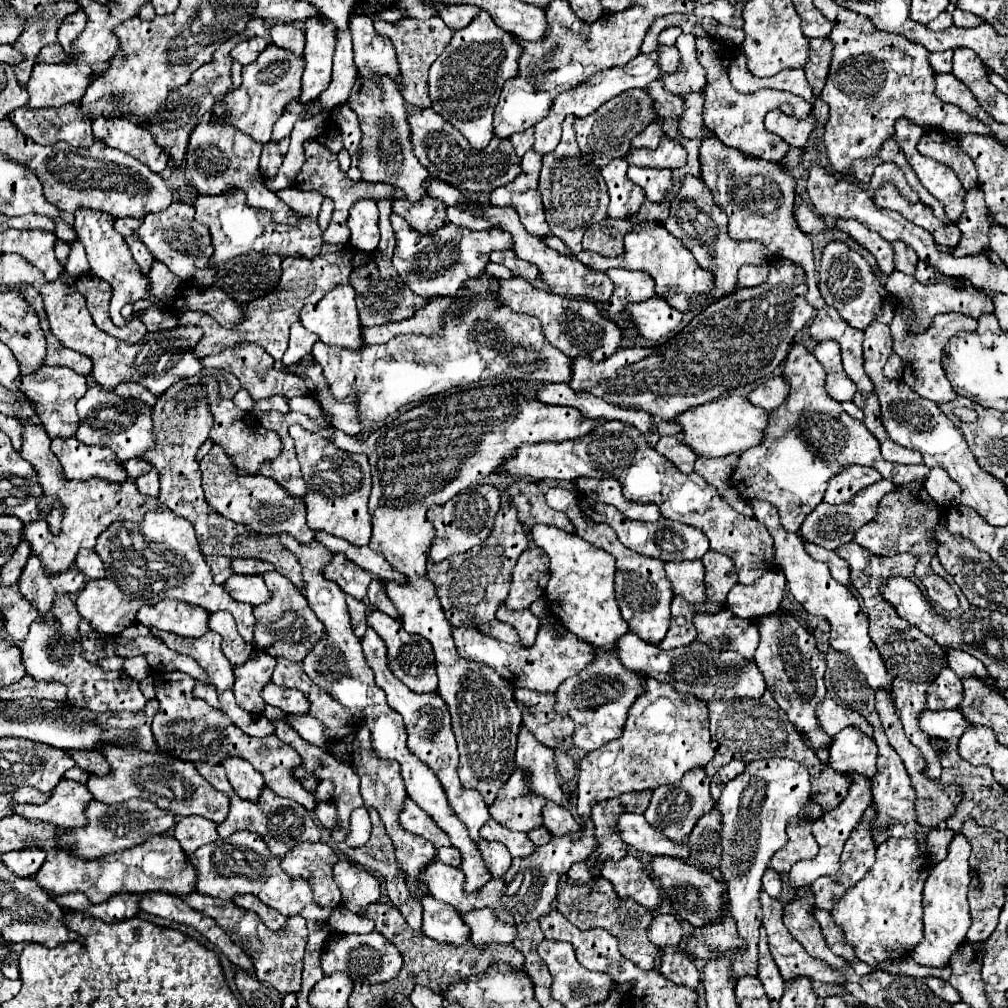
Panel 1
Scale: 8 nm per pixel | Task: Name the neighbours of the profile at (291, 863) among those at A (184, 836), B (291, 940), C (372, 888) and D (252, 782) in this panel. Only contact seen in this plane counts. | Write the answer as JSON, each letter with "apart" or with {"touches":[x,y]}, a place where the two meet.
{"A":"apart","B":"apart","C":{"touches":[336,882]},"D":"apart"}

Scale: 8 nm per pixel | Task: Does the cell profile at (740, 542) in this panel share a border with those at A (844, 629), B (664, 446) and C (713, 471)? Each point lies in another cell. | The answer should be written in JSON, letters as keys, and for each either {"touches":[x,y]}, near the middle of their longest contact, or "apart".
{"A":{"touches":[772,539]},"B":{"touches":[672,463]},"C":{"touches":[720,496]}}

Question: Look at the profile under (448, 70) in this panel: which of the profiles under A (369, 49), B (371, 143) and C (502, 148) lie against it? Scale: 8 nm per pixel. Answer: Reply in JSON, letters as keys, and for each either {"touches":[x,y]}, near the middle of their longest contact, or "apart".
{"A":"apart","B":"apart","C":{"touches":[460,132]}}

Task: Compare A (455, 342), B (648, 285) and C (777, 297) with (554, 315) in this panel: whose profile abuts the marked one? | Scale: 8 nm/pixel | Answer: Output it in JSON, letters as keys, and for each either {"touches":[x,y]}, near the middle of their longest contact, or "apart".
{"A":{"touches":[539,329]},"B":{"touches":[607,317]},"C":{"touches":[599,361]}}

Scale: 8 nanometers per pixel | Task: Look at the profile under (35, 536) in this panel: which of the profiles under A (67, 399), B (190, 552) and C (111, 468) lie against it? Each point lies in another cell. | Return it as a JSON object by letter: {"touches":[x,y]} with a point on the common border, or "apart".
{"A":{"touches":[45,431]},"B":{"touches":[126,521]},"C":{"touches":[89,477]}}

